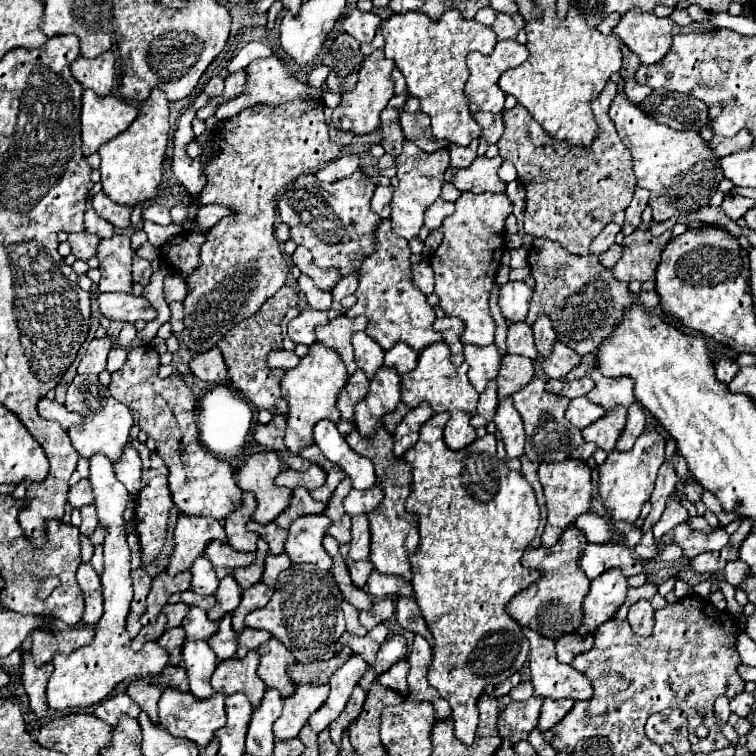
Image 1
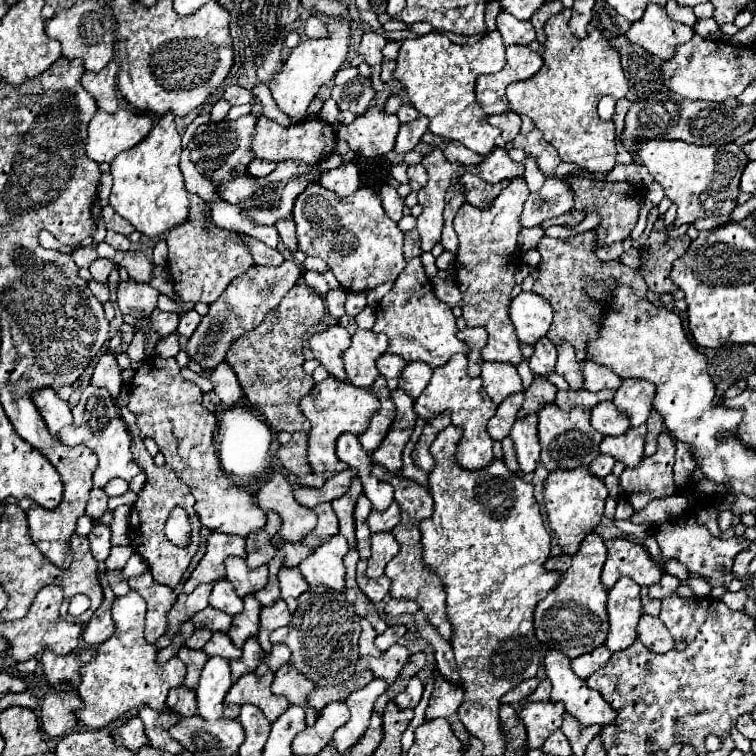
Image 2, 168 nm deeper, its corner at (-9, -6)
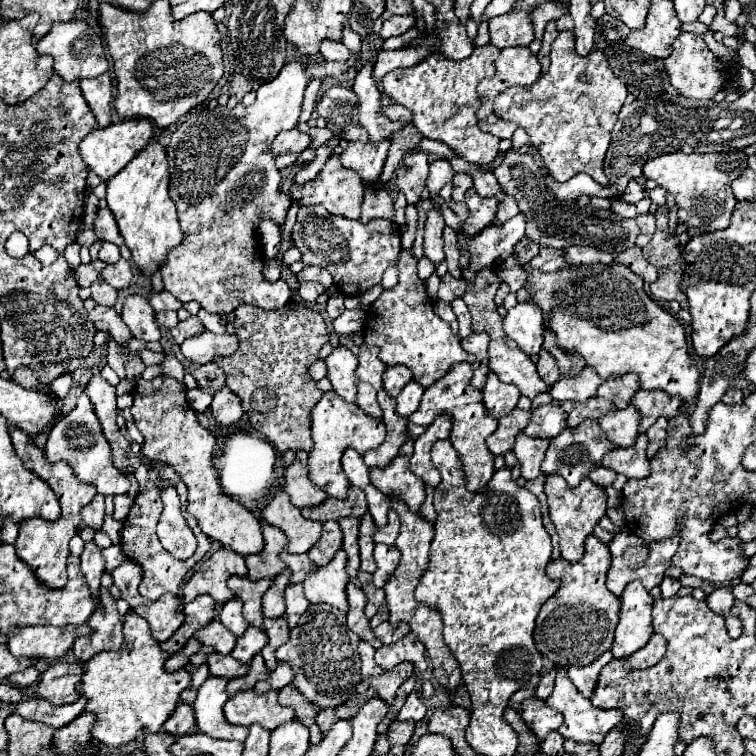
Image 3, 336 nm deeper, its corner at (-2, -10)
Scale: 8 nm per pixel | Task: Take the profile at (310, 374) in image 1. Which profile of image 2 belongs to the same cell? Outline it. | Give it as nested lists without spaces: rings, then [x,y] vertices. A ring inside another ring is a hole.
[[[329,376],[321,384],[315,384],[311,394],[305,396],[299,406],[301,406],[301,412],[311,422],[309,450],[307,450],[311,470],[315,474],[327,474],[329,472],[329,476],[335,476],[335,474],[347,470],[347,464],[343,464],[335,454],[335,440],[343,432],[351,432],[355,436],[361,436],[367,430],[367,424],[371,424],[371,416],[375,412],[379,412],[379,400],[375,398],[373,392],[357,388],[349,382],[335,380],[333,376]]]

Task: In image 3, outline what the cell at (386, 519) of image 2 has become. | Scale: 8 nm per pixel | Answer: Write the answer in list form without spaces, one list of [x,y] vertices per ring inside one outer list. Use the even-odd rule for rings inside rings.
[[[394,510],[388,512],[388,524],[382,526],[382,528],[376,528],[374,532],[374,542],[382,542],[382,544],[394,544],[394,540],[398,538],[398,532],[400,532],[400,520],[398,520],[398,514]]]

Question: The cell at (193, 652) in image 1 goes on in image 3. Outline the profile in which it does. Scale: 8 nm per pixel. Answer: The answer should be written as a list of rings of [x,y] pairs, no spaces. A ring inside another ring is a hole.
[[[208,676],[208,680],[200,686],[198,696],[192,704],[196,714],[196,726],[198,730],[206,732],[212,738],[244,742],[248,736],[248,728],[228,724],[222,712],[226,700],[228,700],[226,680],[222,680],[220,676]]]

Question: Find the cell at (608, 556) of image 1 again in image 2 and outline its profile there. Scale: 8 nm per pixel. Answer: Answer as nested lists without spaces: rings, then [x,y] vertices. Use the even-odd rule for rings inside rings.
[[[627,538],[605,540],[607,562],[603,566],[601,582],[609,590],[621,576],[629,576],[639,586],[657,584],[663,576],[663,570],[651,560],[647,548],[639,542],[629,542]]]

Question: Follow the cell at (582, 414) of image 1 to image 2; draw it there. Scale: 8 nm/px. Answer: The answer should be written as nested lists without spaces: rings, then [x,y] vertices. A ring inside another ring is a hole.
[[[601,402],[591,410],[591,426],[603,436],[621,436],[631,424],[627,414],[615,410],[613,402]]]

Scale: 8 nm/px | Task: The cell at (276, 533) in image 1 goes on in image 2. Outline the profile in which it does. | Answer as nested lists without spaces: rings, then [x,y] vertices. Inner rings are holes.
[[[283,542],[281,550],[285,552],[285,566],[287,568],[299,566],[301,560],[305,560],[307,556],[311,556],[311,552],[313,552],[313,548],[305,546],[305,544],[289,544],[289,542]]]

